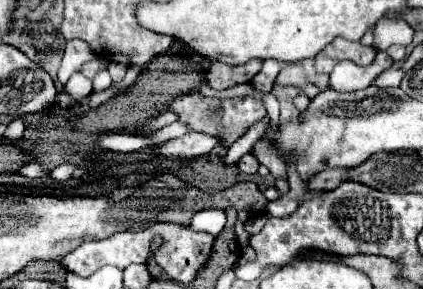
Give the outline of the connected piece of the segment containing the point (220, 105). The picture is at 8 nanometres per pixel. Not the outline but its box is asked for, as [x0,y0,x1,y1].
[170,91,266,145]

